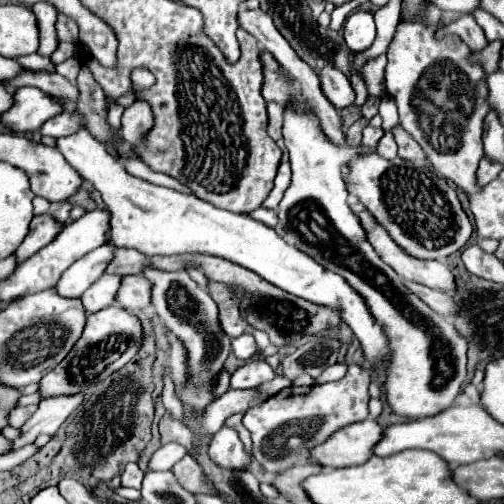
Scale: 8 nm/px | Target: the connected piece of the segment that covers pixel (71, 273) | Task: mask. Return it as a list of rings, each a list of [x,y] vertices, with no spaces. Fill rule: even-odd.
[[[104,244],[96,250],[92,250],[90,254],[86,254],[84,258],[76,260],[60,276],[58,284],[54,286],[56,292],[62,298],[80,298],[82,292],[86,292],[90,288],[90,284],[94,284],[100,278],[100,274],[104,274],[108,260],[112,260],[112,248],[114,248],[114,244]]]

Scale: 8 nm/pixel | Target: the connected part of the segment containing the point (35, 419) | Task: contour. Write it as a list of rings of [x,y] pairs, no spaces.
[[[82,394],[76,396],[56,396],[56,398],[46,398],[40,402],[38,410],[32,414],[32,418],[20,428],[20,436],[18,440],[12,442],[10,452],[32,444],[40,434],[48,434],[52,436],[60,424],[74,412],[74,408],[78,408],[82,402]]]

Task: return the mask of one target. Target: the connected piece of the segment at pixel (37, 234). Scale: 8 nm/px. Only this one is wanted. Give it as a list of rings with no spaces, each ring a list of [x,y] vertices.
[[[50,214],[34,216],[28,236],[24,238],[24,242],[14,252],[16,262],[24,262],[32,254],[36,254],[40,248],[50,244],[50,240],[56,236],[56,232],[60,232],[60,228],[58,228],[58,222]]]

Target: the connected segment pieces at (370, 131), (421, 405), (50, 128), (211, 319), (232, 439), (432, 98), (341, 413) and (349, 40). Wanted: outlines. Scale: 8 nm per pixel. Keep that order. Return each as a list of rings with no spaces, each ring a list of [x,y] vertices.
[[[366,126],[364,128],[364,138],[362,138],[362,144],[364,146],[370,146],[370,148],[376,148],[378,140],[382,138],[384,130],[382,128],[374,128],[374,126]]]
[[[284,110],[282,134],[292,164],[292,182],[286,188],[284,198],[278,206],[278,218],[286,228],[286,242],[296,246],[316,262],[320,262],[330,272],[340,274],[364,298],[372,318],[382,326],[382,332],[390,348],[390,360],[384,368],[386,372],[384,394],[392,412],[404,418],[430,418],[448,410],[454,404],[454,398],[460,392],[462,382],[466,378],[468,340],[464,340],[464,336],[454,328],[450,320],[434,312],[404,286],[404,280],[394,272],[394,268],[390,268],[372,248],[372,244],[366,238],[366,230],[360,224],[360,218],[348,206],[348,190],[346,190],[346,182],[342,180],[342,166],[363,153],[372,153],[375,150],[362,145],[336,148],[318,130],[316,118],[312,114],[298,114],[294,110]]]
[[[74,110],[72,114],[58,114],[58,116],[50,118],[48,122],[44,122],[44,126],[40,128],[40,134],[60,138],[60,136],[68,136],[68,134],[76,132],[76,128],[82,128],[82,126],[84,126],[84,122],[82,122],[80,114]]]
[[[144,266],[142,276],[146,276],[152,282],[152,308],[160,316],[160,320],[184,342],[188,352],[188,364],[190,364],[190,380],[182,396],[182,404],[192,404],[194,408],[202,408],[208,402],[214,400],[210,394],[214,376],[224,368],[224,360],[230,354],[230,338],[224,336],[218,328],[218,308],[216,302],[208,296],[206,290],[202,290],[186,270],[174,270],[174,272],[162,272],[150,266]]]
[[[222,428],[216,432],[208,444],[208,456],[222,468],[228,470],[248,470],[252,456],[244,450],[234,428]]]
[[[400,22],[396,28],[396,34],[388,48],[388,64],[386,64],[386,92],[394,98],[400,114],[402,128],[424,148],[430,162],[434,164],[436,172],[444,176],[446,180],[454,182],[458,188],[462,188],[466,194],[474,194],[480,188],[476,188],[476,168],[482,160],[482,126],[484,118],[490,110],[488,104],[488,86],[486,86],[486,72],[478,62],[472,62],[472,50],[456,42],[456,50],[448,48],[452,42],[452,34],[446,34],[444,38],[438,38],[438,30],[442,30],[442,24],[422,24],[422,22]]]
[[[348,366],[344,378],[314,384],[314,386],[288,386],[268,400],[260,402],[244,414],[244,426],[252,436],[252,456],[266,472],[280,474],[292,464],[308,464],[308,450],[324,442],[332,432],[346,424],[360,422],[368,416],[368,386],[372,372],[362,366]]]
[[[356,10],[344,22],[344,40],[352,52],[362,52],[372,46],[376,38],[376,26],[372,12]]]

